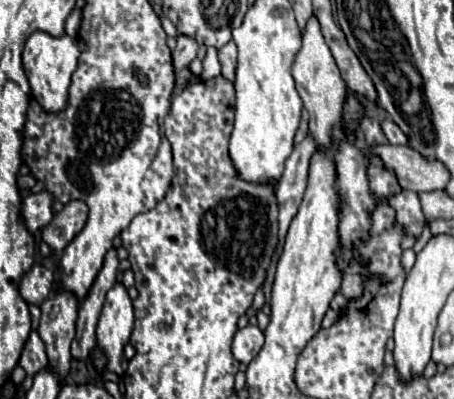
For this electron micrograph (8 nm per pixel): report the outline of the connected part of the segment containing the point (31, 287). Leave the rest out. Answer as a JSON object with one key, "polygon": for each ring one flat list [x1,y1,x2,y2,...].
{"polygon":[[35,263,33,269,21,279,19,293,27,303,41,305,51,295,53,283,55,283,55,273,47,267]]}

